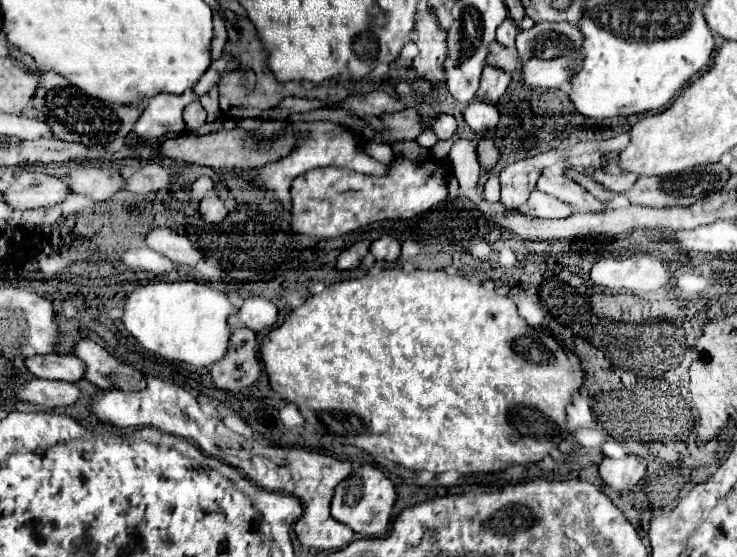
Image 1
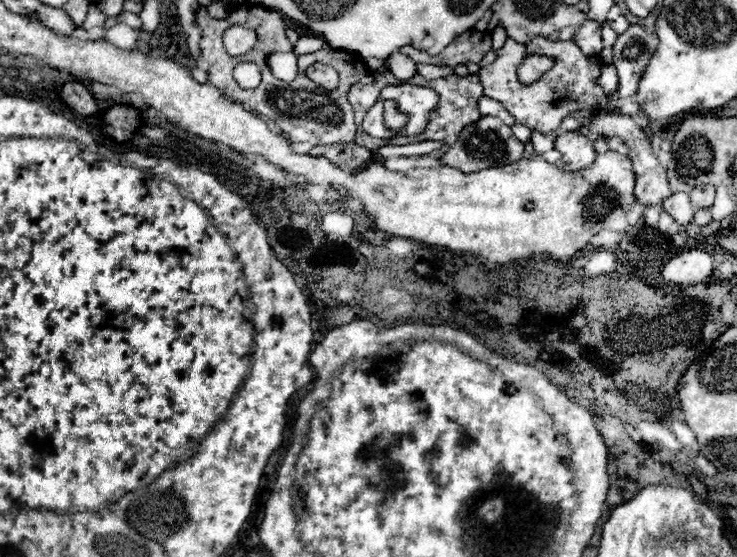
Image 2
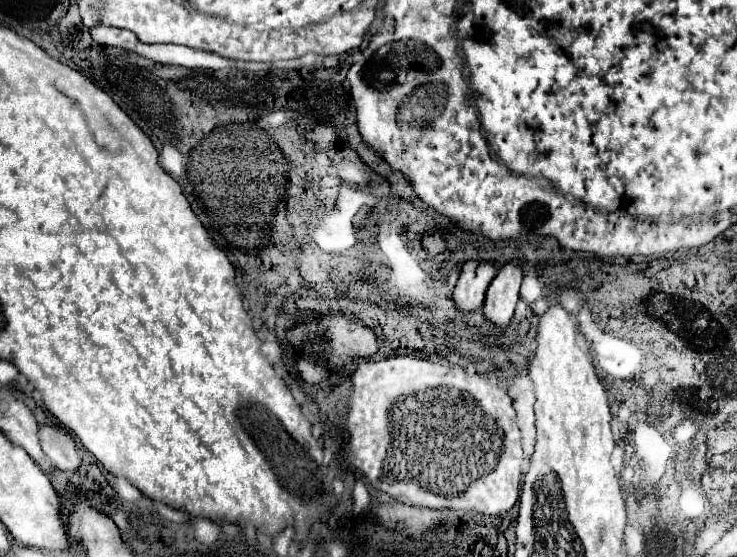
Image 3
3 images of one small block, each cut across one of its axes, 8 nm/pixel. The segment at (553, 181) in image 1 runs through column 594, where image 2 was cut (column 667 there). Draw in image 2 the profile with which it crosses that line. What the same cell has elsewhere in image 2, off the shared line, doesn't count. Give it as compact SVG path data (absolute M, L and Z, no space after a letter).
M676 192L676 194L668 196L664 200L662 208L672 218L676 218L680 224L692 224L692 220L694 220L694 206L692 206L692 202L690 202L686 192Z

